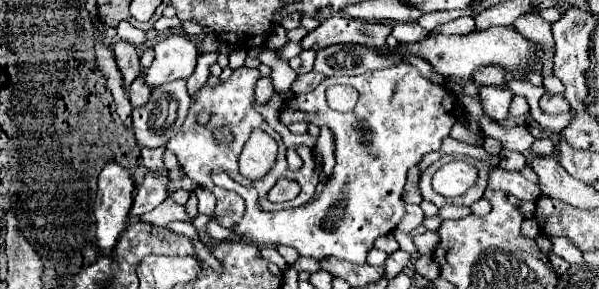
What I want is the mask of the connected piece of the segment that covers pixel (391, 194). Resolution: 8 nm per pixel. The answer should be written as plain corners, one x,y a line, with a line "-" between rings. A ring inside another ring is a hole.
396,65
358,76
328,77
314,91
294,95
286,101
278,119
286,127
292,123
308,123
332,131
336,153
332,175
314,201
302,207
266,213
258,205
254,187
244,187
226,173
214,171
214,185
236,191
246,201
246,213
234,223
232,231
256,245
290,245
299,256
338,257
354,265
364,265
374,241
394,231
404,219
406,203
402,193
408,169
414,167
424,153
440,151
452,125
464,123
462,107
456,105
452,93
424,79
412,65
-
332,85
350,85
358,91
360,97
352,113
338,113
328,107
326,89

